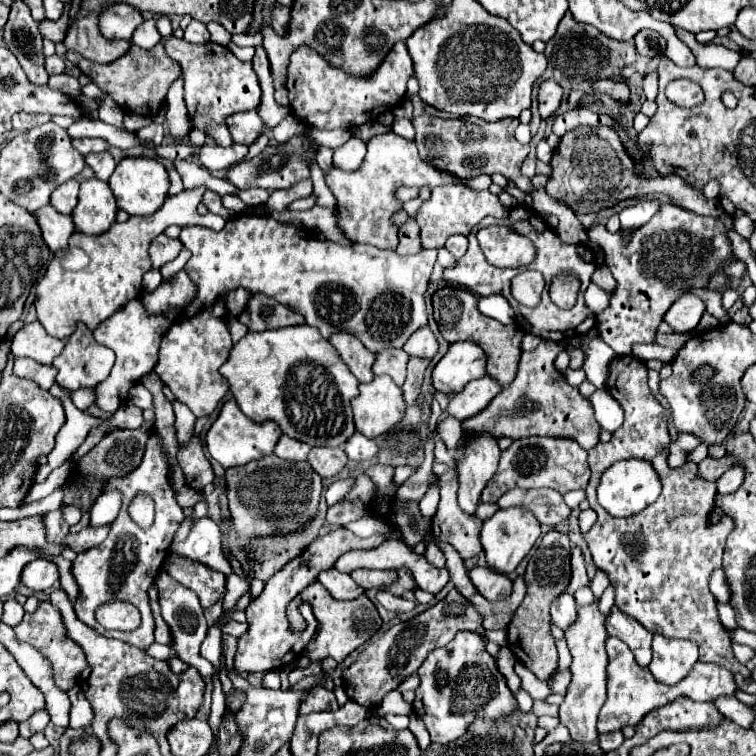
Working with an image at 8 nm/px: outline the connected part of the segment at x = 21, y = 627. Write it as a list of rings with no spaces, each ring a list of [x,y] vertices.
[[[48,600],[40,602],[36,612],[24,614],[24,620],[14,627],[14,632],[18,640],[30,642],[42,654],[48,656],[48,660],[54,666],[54,678],[62,686],[62,690],[70,690],[72,686],[76,686],[76,680],[80,678],[82,670],[86,668],[86,656],[84,656],[82,648],[78,648],[78,644],[74,644],[74,640],[68,638],[64,622],[62,622],[62,614]]]

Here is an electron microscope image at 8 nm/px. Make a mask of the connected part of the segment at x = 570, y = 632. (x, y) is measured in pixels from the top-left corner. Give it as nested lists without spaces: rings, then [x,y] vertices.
[[[598,598],[592,604],[578,606],[578,618],[572,624],[572,628],[566,630],[568,648],[572,652],[572,684],[570,690],[560,704],[560,722],[570,730],[572,740],[586,740],[586,742],[598,742],[598,730],[596,730],[596,718],[606,702],[606,638],[608,632],[604,628],[606,616],[598,610]]]

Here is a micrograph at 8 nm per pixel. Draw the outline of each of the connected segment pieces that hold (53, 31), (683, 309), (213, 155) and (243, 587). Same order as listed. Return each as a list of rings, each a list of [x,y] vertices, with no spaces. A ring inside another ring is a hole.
[[[66,6],[66,12],[62,14],[60,20],[52,22],[52,20],[44,20],[40,22],[40,32],[44,38],[50,38],[54,42],[62,42],[64,40],[64,32],[66,32],[66,22],[68,22],[68,12],[70,12],[70,6]]]
[[[682,294],[672,304],[672,308],[666,312],[664,320],[676,332],[690,332],[690,330],[694,330],[698,326],[704,310],[706,310],[706,304],[696,294]]]
[[[232,142],[230,146],[218,146],[218,144],[204,144],[200,148],[200,162],[204,168],[208,170],[226,170],[232,164],[240,162],[240,158],[244,158],[248,154],[248,146],[246,144],[236,144]]]
[[[230,574],[226,580],[226,591],[223,598],[223,609],[232,609],[240,597],[249,589],[246,578],[241,578],[235,574]]]

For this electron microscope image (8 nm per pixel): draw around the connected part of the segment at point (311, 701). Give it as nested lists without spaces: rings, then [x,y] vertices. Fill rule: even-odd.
[[[314,688],[314,692],[306,692],[306,700],[300,704],[300,714],[310,714],[316,710],[336,710],[338,702],[332,690]]]

